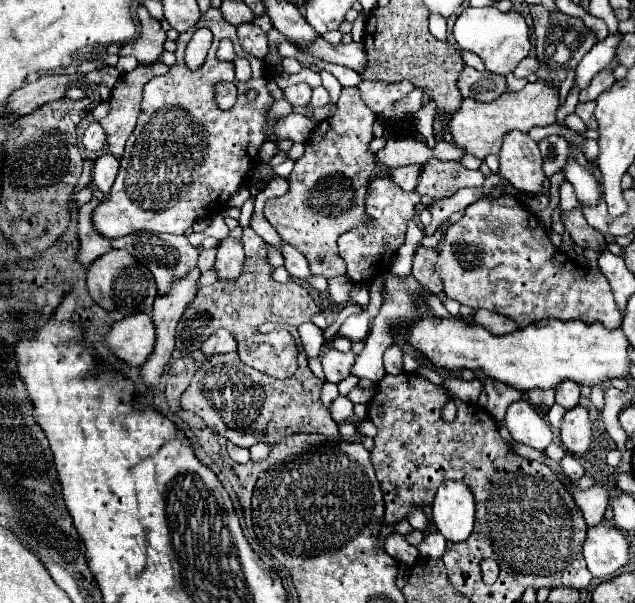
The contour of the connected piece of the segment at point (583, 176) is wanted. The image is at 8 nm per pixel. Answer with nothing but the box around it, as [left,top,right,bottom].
[563,150,601,206]

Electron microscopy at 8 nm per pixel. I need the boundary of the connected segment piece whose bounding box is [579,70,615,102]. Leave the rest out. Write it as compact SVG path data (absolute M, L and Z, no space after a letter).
M601 70L597 76L593 76L593 80L589 82L589 86L579 92L579 102L597 100L597 96L599 96L601 92L605 92L607 88L611 88L613 82L615 82L613 72L611 72L611 70Z

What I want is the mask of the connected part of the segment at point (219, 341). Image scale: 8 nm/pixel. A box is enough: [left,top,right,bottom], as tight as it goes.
[201,330,237,356]

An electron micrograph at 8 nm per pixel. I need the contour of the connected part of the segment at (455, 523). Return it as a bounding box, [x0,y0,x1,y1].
[433,482,475,542]

